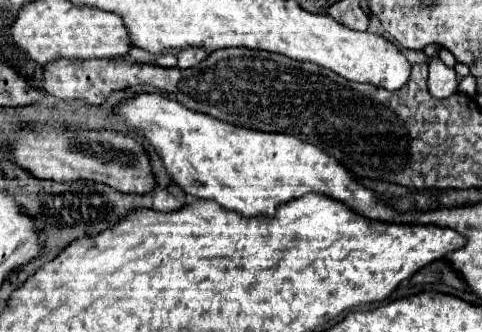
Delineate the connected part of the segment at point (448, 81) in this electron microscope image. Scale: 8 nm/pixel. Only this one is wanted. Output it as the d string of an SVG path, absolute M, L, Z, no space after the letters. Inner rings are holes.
M438 56L428 60L428 88L432 92L432 96L444 98L444 96L452 96L452 92L458 90L458 76L454 72L454 68L448 68Z

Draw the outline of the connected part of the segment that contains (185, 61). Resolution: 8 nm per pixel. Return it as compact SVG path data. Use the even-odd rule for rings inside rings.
M188 48L178 52L178 68L192 68L208 58L208 52L204 48Z

